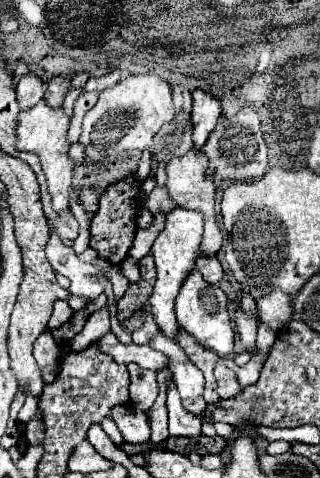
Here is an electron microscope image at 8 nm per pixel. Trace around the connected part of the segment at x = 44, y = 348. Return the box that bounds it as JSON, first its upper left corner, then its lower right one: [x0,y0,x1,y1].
[34,332,60,368]

